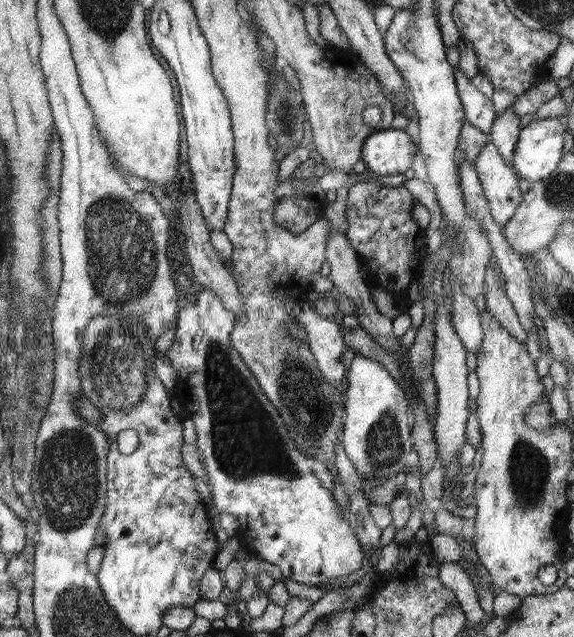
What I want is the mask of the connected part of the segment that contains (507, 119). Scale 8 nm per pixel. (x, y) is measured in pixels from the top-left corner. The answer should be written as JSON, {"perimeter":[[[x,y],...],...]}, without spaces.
{"perimeter":[[[507,108],[493,121],[489,142],[495,143],[498,150],[506,159],[507,166],[513,167],[512,160],[514,150],[517,148],[518,138],[521,136],[522,126],[520,116],[513,112],[513,108]]]}

